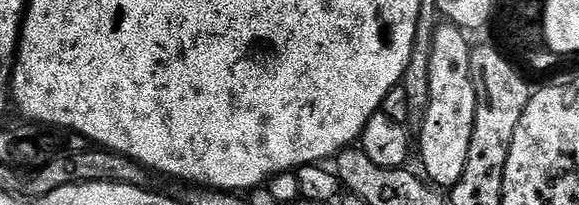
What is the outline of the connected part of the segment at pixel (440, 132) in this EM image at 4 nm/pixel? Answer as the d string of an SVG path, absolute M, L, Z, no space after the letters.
M439 25L431 39L429 105L418 128L417 147L419 143L419 155L427 170L426 178L439 189L450 189L457 185L457 181L461 181L461 173L465 173L465 161L469 157L469 141L473 137L477 93L471 80L473 47L467 44L466 38L468 36L454 25Z

